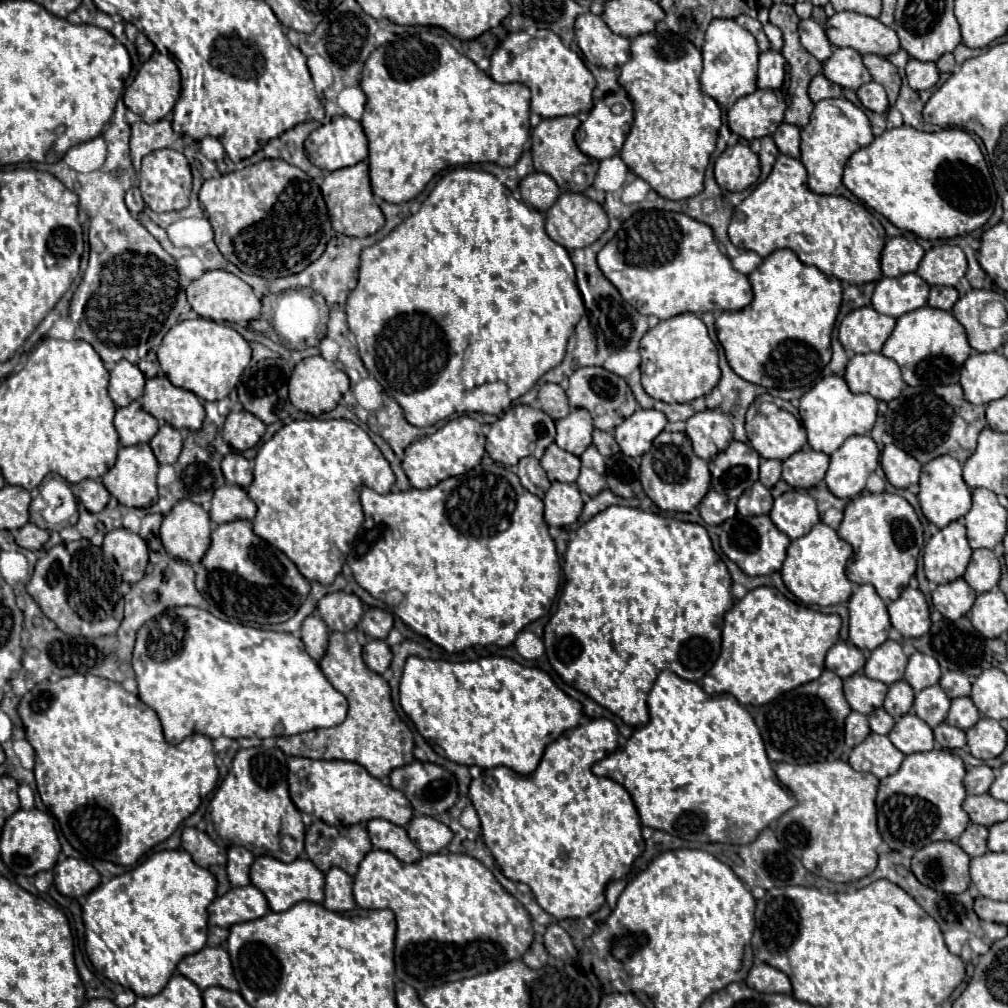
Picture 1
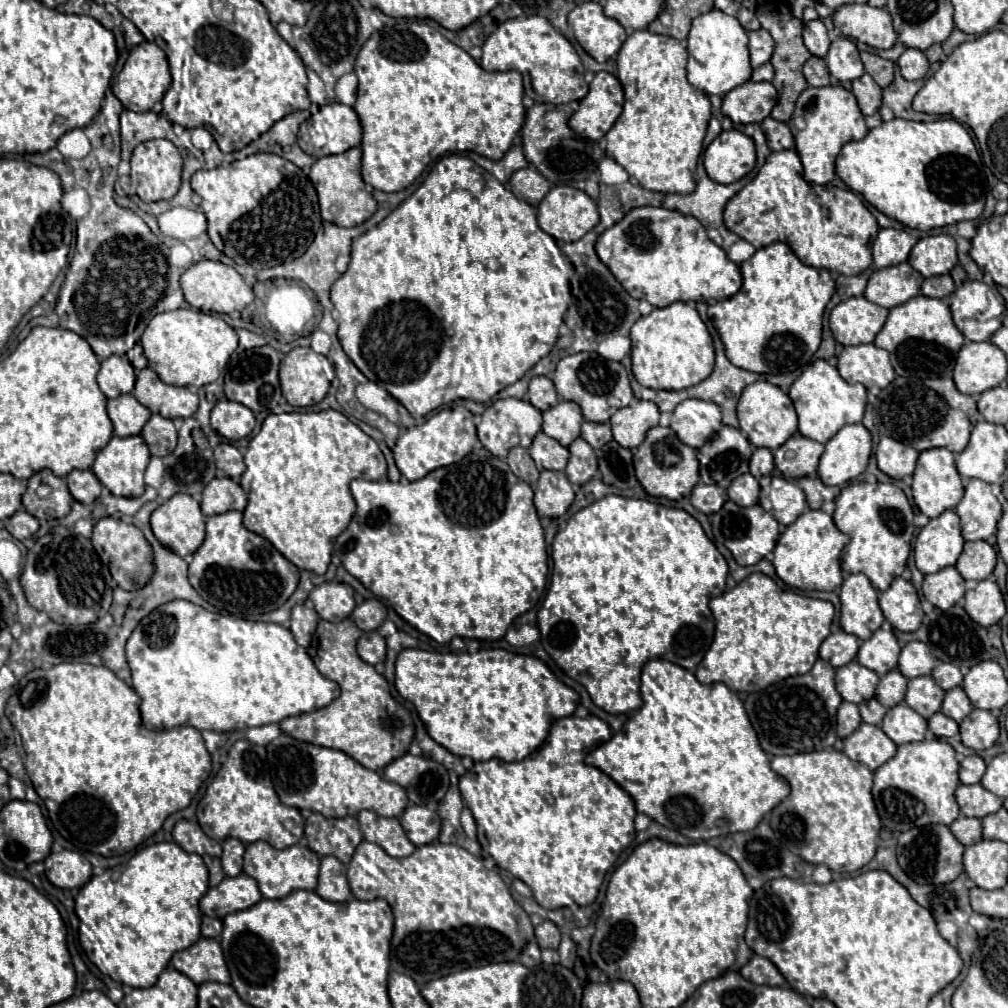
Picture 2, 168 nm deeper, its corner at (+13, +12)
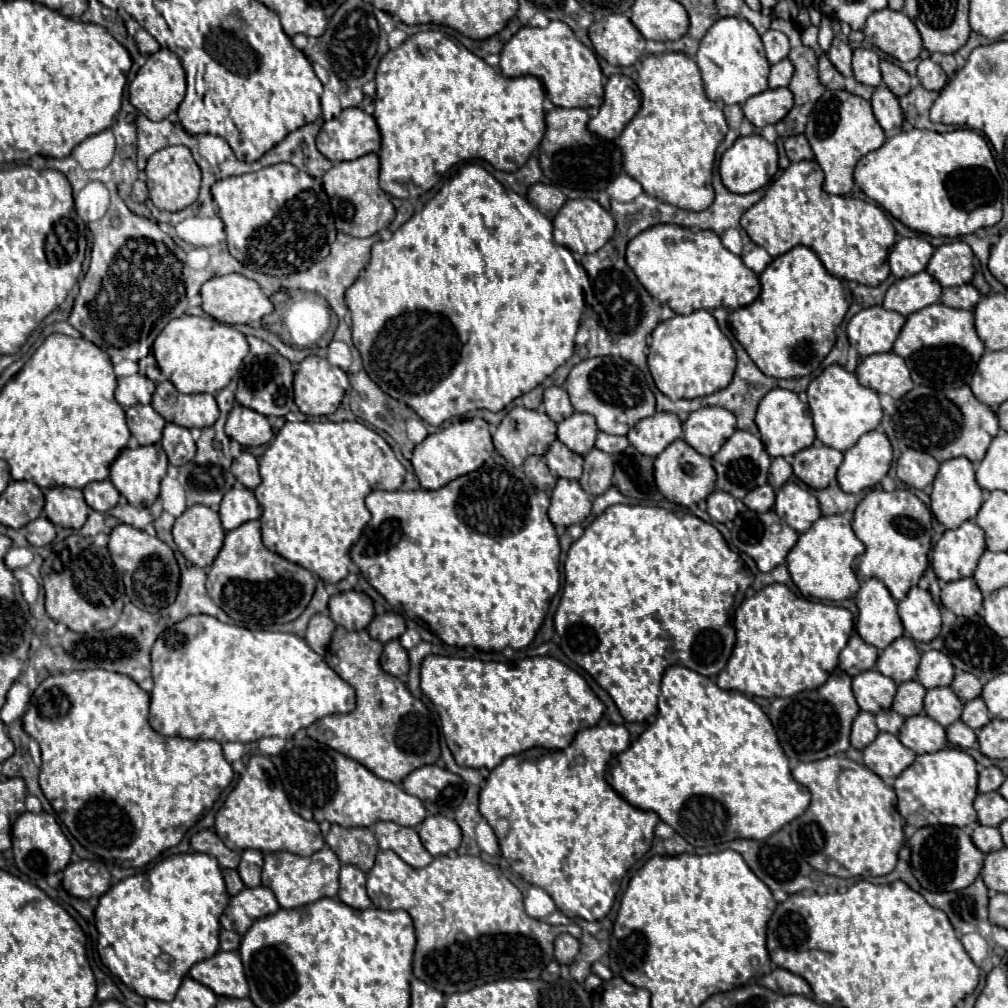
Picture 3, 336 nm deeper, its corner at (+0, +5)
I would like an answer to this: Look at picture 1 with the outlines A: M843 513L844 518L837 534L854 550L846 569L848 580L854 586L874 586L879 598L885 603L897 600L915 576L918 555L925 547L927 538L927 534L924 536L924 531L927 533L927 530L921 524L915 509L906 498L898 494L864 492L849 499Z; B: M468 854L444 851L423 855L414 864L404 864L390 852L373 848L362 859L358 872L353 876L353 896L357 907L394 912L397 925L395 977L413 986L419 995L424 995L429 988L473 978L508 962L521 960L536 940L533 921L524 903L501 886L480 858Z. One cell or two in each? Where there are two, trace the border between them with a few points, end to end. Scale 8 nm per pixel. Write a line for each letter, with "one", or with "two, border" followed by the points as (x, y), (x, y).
A: one
B: one

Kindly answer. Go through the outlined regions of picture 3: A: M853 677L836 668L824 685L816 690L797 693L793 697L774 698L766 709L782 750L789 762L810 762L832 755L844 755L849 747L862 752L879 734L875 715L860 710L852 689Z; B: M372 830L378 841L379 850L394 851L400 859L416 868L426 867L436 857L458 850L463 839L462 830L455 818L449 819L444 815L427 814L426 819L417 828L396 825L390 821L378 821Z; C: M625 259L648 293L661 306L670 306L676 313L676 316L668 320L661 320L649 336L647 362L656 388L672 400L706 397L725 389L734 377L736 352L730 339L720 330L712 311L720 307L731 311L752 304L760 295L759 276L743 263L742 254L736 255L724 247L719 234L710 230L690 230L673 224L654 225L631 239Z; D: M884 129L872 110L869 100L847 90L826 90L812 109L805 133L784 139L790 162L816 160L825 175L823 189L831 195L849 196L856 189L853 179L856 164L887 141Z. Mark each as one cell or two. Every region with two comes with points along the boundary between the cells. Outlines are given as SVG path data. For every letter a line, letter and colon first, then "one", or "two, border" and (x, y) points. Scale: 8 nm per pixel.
A: two, border (860, 710), (851, 722), (848, 735), (850, 746)
B: two, border (417, 828), (416, 831), (421, 844), (435, 857)
C: two, border (711, 312), (707, 309), (699, 308), (688, 314), (676, 314)
D: two, border (803, 133), (810, 146), (815, 159)

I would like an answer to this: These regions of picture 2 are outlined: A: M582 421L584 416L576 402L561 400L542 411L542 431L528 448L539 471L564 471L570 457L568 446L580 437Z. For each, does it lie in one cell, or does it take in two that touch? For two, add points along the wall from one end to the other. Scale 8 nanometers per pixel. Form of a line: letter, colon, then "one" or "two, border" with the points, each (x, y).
A: two, border (541, 431), (554, 438), (567, 447)

